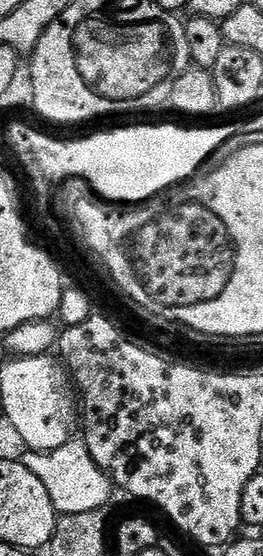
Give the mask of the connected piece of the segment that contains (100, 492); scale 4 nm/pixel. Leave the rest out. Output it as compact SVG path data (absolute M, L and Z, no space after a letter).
M73 438L66 446L58 446L58 450L53 452L32 452L29 457L26 460L28 468L34 474L38 474L38 478L42 478L42 486L46 486L46 494L50 494L50 502L54 502L60 516L86 514L86 510L109 507L108 499L111 498L112 492L114 493L114 482L107 472L96 465L94 458L90 458L90 450L79 439Z

